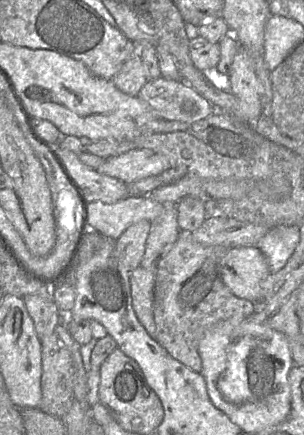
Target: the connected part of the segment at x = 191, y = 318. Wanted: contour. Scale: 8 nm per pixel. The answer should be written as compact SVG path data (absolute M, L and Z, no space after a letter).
M181 231L173 248L160 261L156 270L153 303L155 340L171 357L195 372L201 372L202 369L198 344L207 330L226 320L244 320L256 309L256 304L235 296L223 283L219 273L219 263L226 249L228 248L204 246L194 240L192 232Z

